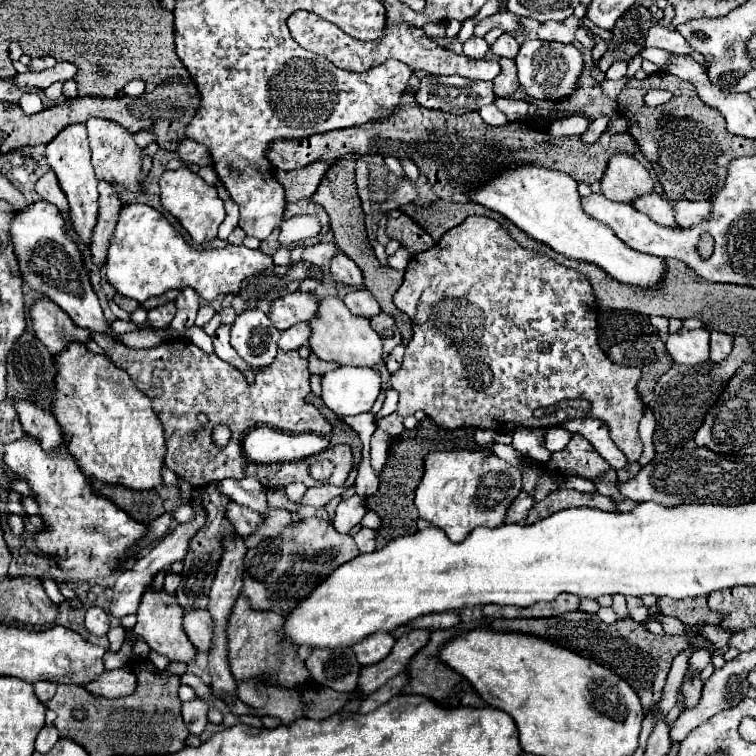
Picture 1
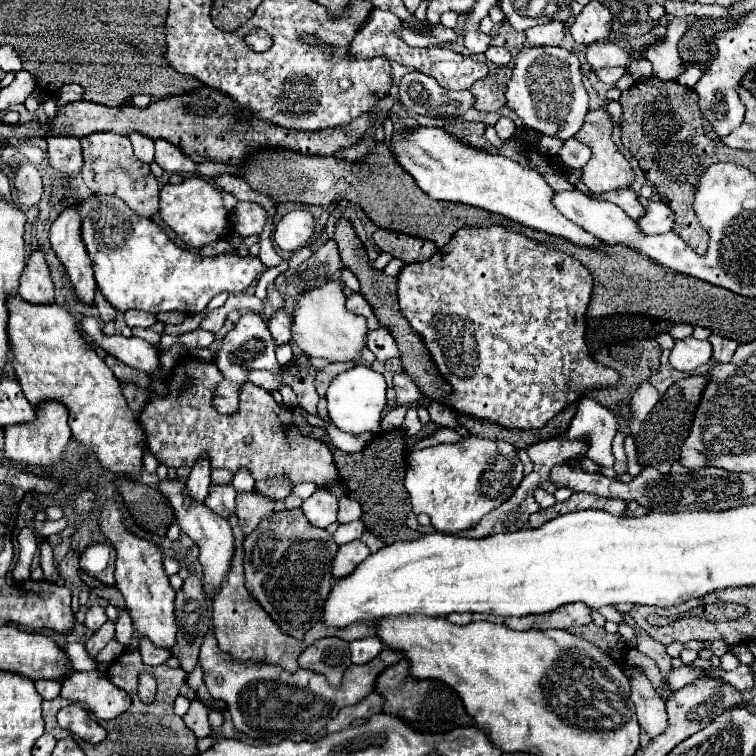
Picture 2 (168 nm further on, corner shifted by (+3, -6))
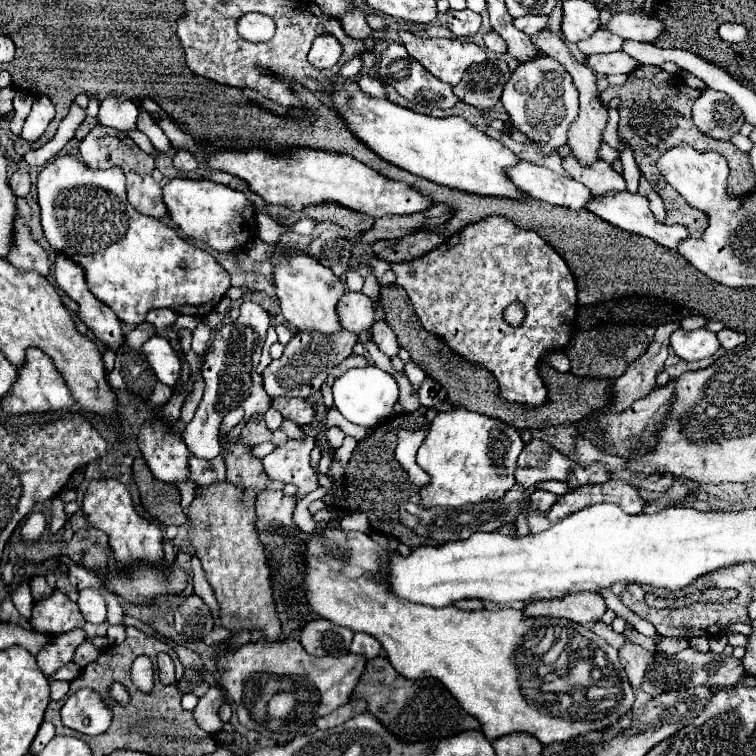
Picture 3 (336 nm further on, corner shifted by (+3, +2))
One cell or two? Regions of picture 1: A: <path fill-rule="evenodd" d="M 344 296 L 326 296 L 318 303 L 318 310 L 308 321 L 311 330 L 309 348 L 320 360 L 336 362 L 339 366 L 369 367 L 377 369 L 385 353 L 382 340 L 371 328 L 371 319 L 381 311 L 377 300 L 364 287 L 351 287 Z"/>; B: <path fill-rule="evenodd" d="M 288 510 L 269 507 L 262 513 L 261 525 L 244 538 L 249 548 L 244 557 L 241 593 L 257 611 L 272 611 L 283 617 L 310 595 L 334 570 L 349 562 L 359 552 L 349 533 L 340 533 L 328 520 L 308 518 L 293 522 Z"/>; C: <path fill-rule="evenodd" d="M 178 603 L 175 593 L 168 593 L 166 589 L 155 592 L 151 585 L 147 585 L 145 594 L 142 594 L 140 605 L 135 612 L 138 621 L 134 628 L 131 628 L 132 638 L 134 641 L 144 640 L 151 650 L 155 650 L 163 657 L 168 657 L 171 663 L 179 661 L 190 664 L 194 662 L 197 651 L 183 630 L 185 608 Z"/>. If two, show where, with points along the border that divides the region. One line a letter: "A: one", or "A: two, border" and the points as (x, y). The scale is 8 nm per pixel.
A: two, border (343, 299), (345, 305), (352, 312), (371, 318)
B: two, border (293, 522), (276, 536), (264, 538), (249, 549)
C: one

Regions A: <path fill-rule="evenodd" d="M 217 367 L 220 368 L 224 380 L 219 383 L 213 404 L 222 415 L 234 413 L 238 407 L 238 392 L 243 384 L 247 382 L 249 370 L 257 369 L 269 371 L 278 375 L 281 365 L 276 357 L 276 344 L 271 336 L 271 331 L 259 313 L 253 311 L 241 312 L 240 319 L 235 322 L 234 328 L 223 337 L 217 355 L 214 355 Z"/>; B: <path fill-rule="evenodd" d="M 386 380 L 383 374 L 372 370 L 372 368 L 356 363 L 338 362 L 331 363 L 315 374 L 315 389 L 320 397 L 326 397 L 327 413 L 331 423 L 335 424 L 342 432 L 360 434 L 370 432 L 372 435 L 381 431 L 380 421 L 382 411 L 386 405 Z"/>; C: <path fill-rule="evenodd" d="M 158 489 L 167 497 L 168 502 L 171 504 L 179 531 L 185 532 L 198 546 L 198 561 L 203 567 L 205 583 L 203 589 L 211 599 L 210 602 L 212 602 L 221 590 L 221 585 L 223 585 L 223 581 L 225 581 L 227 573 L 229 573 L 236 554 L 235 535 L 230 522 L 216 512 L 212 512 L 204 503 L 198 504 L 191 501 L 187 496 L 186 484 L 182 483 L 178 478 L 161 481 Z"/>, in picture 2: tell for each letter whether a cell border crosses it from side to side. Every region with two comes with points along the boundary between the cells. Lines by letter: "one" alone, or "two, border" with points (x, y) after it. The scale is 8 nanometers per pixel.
A: one
B: two, border (356, 364), (342, 371), (327, 386), (325, 390), (326, 396)
C: one

